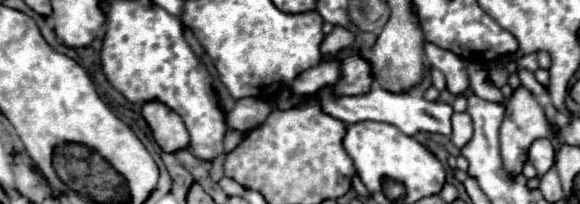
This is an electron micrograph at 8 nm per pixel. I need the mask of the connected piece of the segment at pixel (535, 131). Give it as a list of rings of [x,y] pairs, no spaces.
[[[517,88],[513,96],[507,100],[507,110],[505,110],[505,120],[501,124],[501,158],[503,158],[503,168],[507,174],[521,174],[523,166],[529,160],[529,144],[533,140],[549,136],[549,122],[543,112],[543,106],[539,100],[527,90],[527,88]]]

